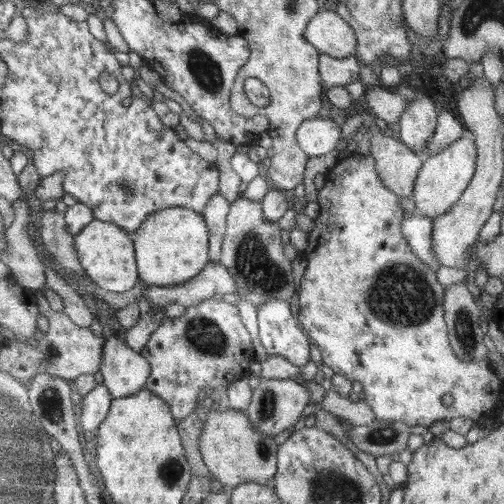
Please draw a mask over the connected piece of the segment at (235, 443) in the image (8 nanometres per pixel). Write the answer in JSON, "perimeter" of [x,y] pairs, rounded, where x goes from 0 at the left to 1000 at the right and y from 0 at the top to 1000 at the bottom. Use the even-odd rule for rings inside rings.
{"perimeter":[[[409,802],[411,835],[395,865],[395,887],[403,915],[419,937],[419,946],[437,954],[448,972],[460,972],[484,956],[530,962],[550,938],[552,883],[544,865],[528,865],[506,853],[484,813],[456,808],[448,815]]]}

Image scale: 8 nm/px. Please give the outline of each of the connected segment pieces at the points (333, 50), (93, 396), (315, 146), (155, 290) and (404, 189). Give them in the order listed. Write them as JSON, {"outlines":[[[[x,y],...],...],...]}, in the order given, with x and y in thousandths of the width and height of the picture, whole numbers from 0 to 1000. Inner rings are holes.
{"outlines":[[[[631,24],[607,52],[605,75],[631,105],[679,117],[704,109],[706,67],[667,24]]],[[[202,760],[165,786],[163,823],[155,829],[165,857],[177,853],[190,861],[214,821],[222,792],[218,776]]],[[[663,228],[601,238],[585,274],[611,312],[643,310],[677,280],[677,242]]],[[[415,516],[385,552],[361,565],[341,569],[292,569],[286,583],[302,609],[359,603],[373,609],[391,605],[427,583],[472,583],[468,562],[452,534],[437,520]]],[[[742,258],[740,274],[728,272],[728,276],[730,290],[734,290],[734,310],[744,317],[746,341],[758,365],[786,385],[792,395],[817,391],[821,363],[831,337],[837,333],[841,313],[817,302],[806,286],[782,278],[774,264]]]]}

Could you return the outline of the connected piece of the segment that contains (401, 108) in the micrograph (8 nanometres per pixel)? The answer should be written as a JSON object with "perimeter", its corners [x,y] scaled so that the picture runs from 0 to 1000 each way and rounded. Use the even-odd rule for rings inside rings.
{"perimeter":[[[758,175],[730,177],[716,198],[740,230],[758,234],[768,246],[792,242],[794,228],[804,220],[810,202],[810,196]]]}

